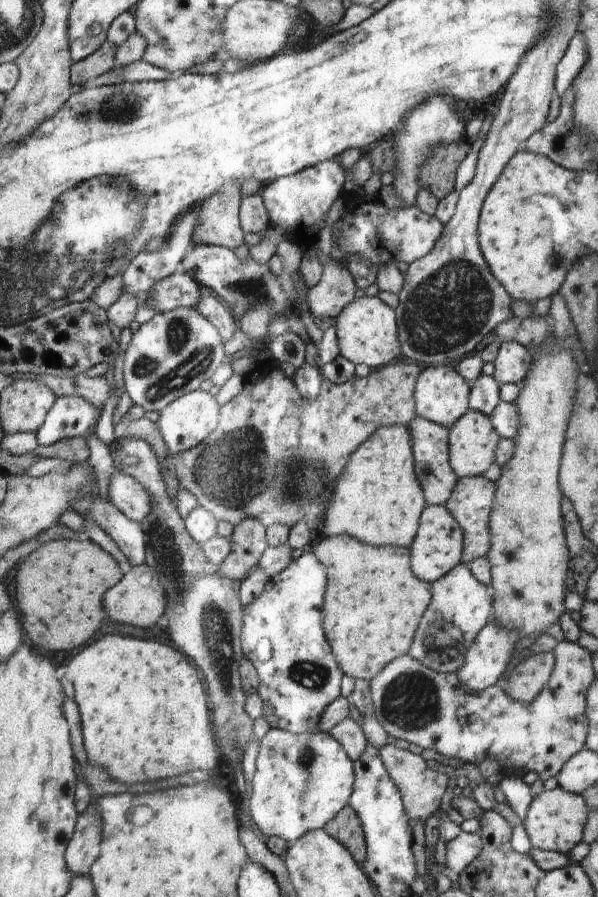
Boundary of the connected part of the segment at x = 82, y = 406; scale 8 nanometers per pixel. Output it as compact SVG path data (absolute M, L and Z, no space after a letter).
M77 395L59 397L51 414L38 432L42 446L58 444L66 438L94 436L103 408L96 407L87 398Z

